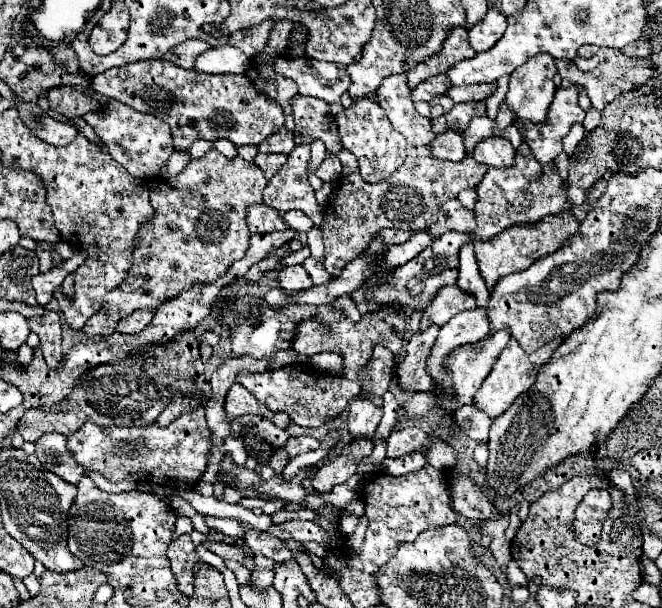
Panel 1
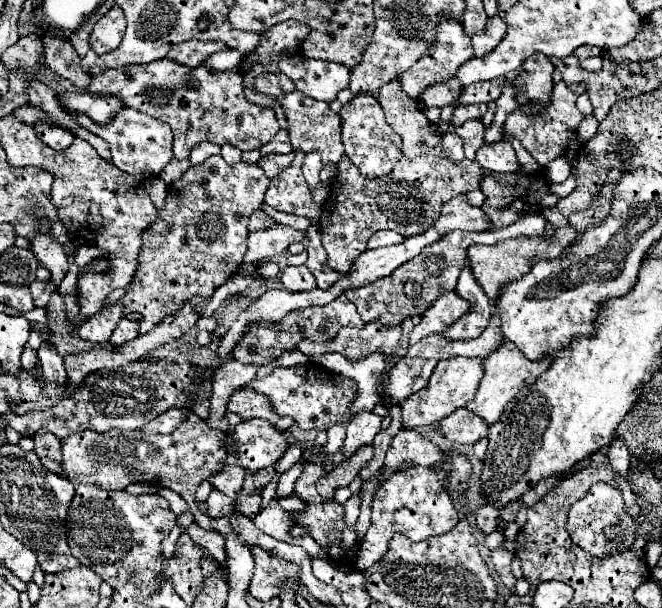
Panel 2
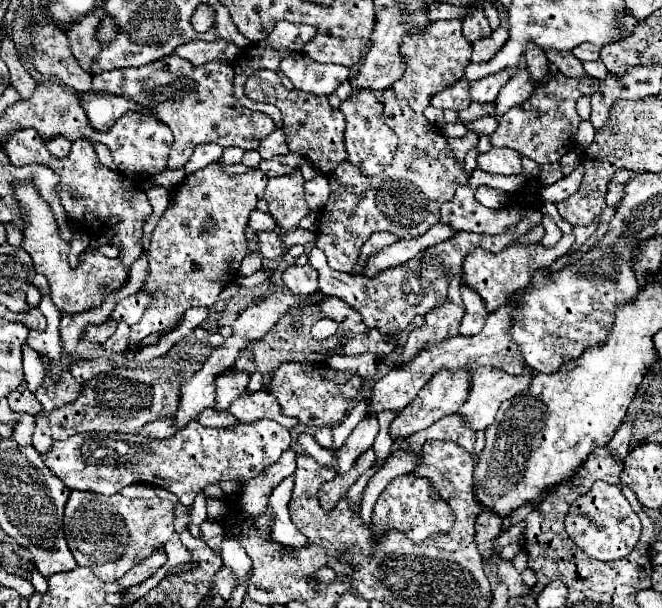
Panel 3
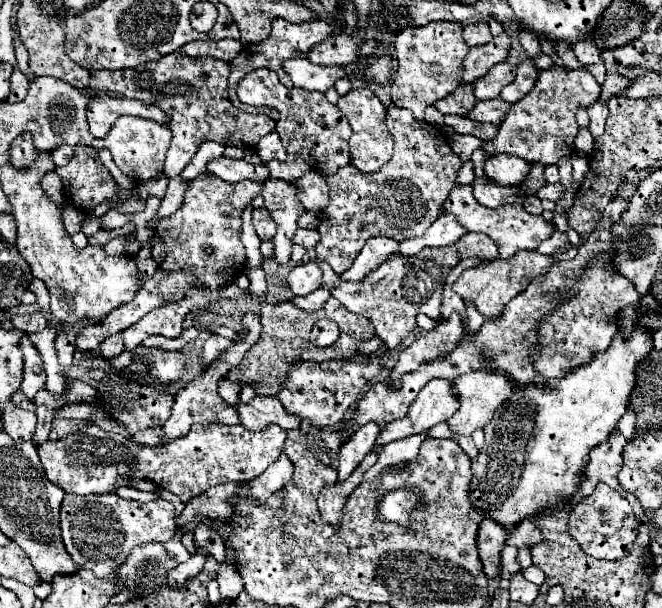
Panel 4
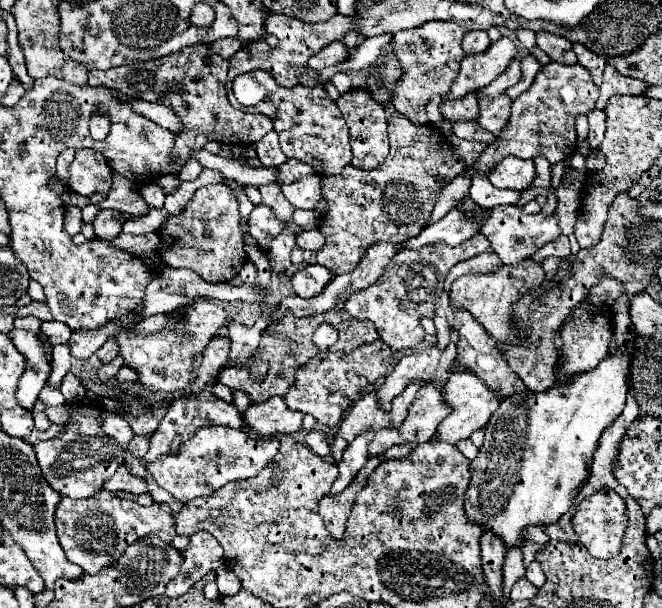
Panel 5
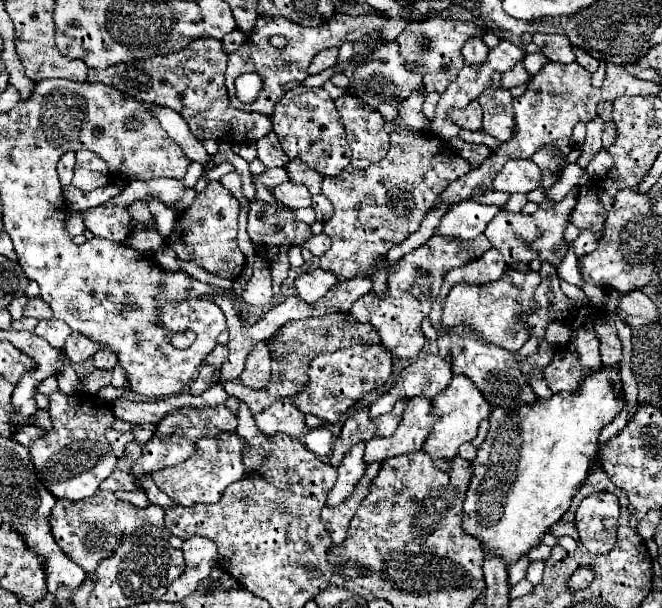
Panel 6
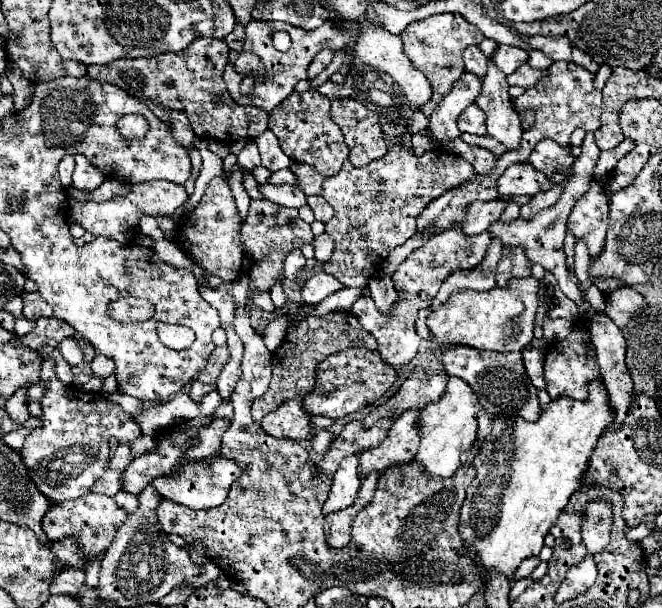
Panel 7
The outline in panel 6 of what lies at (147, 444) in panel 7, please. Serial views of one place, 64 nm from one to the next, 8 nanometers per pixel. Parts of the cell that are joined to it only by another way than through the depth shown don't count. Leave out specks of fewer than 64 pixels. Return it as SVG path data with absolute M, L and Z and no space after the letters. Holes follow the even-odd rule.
M150 424L150 426L136 426L136 428L134 428L134 440L140 442L140 444L146 444L146 442L152 438L154 430L156 430L156 424Z

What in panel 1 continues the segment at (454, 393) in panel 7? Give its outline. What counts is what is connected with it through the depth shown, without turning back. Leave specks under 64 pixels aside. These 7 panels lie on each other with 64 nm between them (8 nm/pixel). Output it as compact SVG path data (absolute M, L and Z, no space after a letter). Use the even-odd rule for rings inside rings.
M554 338L554 340L550 340L548 344L540 346L536 352L528 354L528 352L520 346L520 342L512 340L512 344L508 344L508 348L502 350L502 354L500 354L498 362L494 364L492 372L486 376L484 384L482 384L480 390L476 392L476 396L474 396L474 406L478 406L480 410L484 410L490 418L498 418L520 394L528 392L528 388L530 388L530 386L534 384L534 380L536 380L538 368L550 360L552 352L554 352L556 346L562 344L562 342L564 342L564 338Z

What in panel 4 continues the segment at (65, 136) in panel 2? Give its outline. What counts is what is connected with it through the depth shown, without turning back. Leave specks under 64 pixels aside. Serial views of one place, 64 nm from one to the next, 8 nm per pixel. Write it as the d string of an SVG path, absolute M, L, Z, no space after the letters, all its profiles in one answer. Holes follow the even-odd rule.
M62 144L60 148L54 148L54 150L50 150L50 156L52 156L52 160L54 160L54 164L56 166L64 166L70 158L72 158L72 146L68 146L68 144Z

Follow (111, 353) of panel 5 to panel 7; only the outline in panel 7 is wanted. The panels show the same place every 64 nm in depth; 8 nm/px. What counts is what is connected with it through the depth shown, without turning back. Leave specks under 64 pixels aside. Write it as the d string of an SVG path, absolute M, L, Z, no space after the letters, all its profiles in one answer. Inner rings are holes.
M96 354L90 368L92 368L92 374L96 374L96 376L110 376L114 372L114 360L108 356Z

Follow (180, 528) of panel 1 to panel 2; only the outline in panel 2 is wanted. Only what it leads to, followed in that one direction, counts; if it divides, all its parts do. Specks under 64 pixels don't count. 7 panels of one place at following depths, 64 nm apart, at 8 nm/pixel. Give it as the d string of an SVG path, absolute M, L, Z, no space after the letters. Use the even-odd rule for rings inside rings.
M176 525L170 532L169 536L162 542L161 554L163 558L169 558L175 551L176 541L179 538L183 529Z

